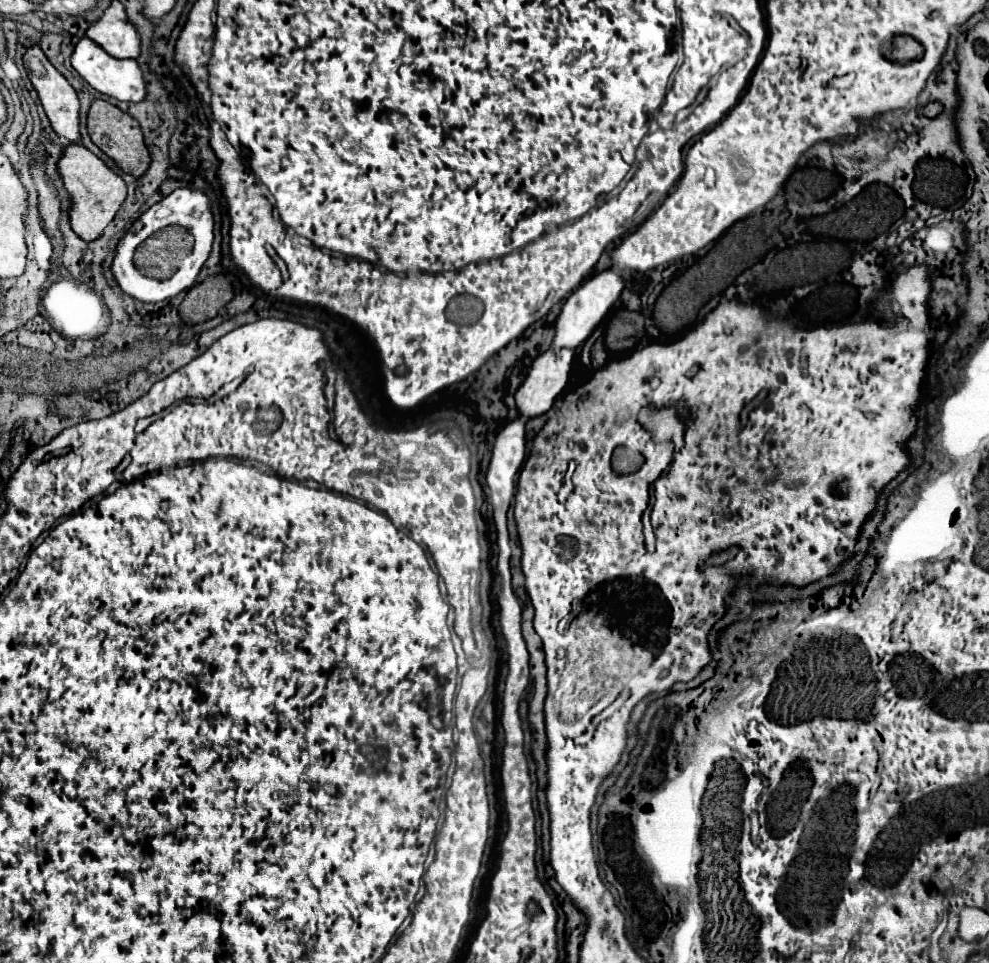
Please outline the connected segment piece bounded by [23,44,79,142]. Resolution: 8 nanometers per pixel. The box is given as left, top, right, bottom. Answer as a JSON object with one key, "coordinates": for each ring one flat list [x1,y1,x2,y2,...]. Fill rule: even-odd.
{"coordinates":[[31,44,25,54,23,54,23,68,27,70,27,76,31,80,31,86,35,88,37,96,39,96,39,102,53,126,53,130,69,140,69,142,75,142,79,140,79,100,77,100,77,94,73,90,73,86,63,78,61,72,57,72,53,68,53,64,47,60,47,56,43,54,43,50,37,46,37,44]]}

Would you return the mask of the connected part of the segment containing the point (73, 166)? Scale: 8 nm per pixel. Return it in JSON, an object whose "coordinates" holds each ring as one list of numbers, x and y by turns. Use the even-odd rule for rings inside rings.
{"coordinates":[[67,144,63,148,59,162,57,162,57,172,65,190,71,196,69,222,71,222,73,232,87,242,99,238,103,228,113,220,115,212,125,200,125,194,127,194,125,182,81,144]]}

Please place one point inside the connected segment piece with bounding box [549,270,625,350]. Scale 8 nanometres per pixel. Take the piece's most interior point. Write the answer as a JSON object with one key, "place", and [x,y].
{"place":[584,309]}

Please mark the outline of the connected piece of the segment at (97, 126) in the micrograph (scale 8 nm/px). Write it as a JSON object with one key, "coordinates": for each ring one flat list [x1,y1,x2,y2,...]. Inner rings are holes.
{"coordinates":[[93,100,89,114,87,114,87,132,93,140,95,146,99,146,109,158,113,158,113,162,127,174,139,178,147,166,149,166,149,152,145,148,143,142,143,134,139,124,123,110,119,110,117,106,105,102,105,100]]}

